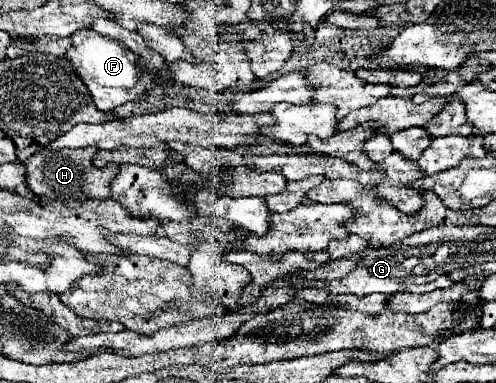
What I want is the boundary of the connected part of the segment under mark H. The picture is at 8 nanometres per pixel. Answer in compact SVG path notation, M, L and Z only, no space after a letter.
M97 147L85 149L65 149L49 151L41 149L37 155L31 155L25 161L25 183L35 195L51 199L109 199L109 183L117 173L117 167L93 167L93 155Z

